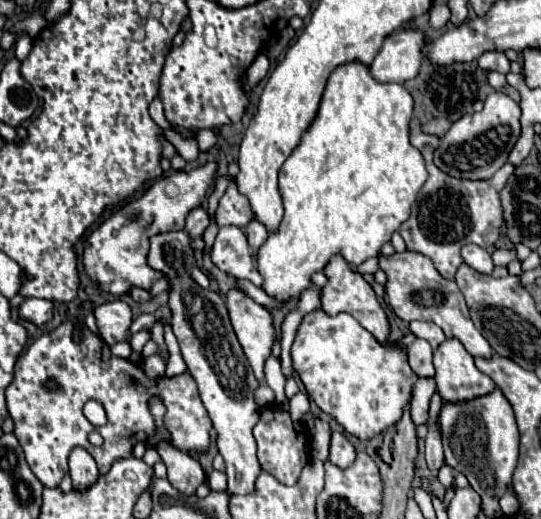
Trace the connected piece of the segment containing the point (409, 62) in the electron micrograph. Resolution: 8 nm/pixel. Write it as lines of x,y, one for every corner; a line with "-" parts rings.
402,28
384,40
382,50
370,64
370,72
380,82
406,82
416,78
424,60
426,36
420,28

